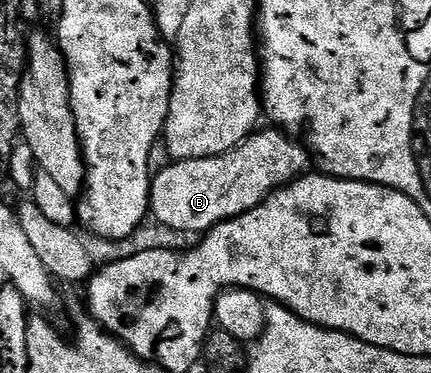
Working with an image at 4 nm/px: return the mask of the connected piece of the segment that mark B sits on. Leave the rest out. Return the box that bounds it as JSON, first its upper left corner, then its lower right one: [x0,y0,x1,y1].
[150,130,310,234]

